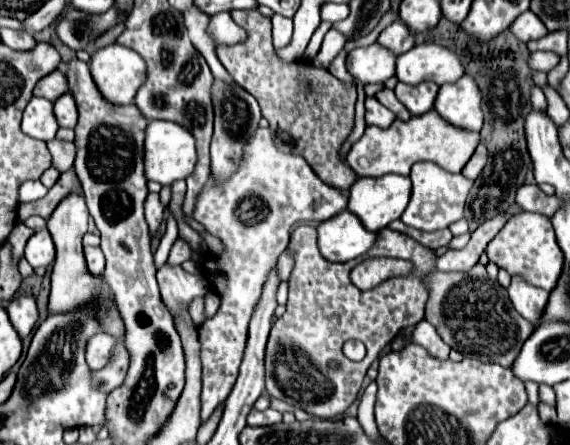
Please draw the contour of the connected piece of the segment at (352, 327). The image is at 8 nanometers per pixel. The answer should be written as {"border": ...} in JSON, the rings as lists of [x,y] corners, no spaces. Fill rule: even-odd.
{"border":[[[309,224],[297,226],[291,234],[289,248],[293,250],[295,268],[289,276],[287,310],[281,318],[275,320],[269,340],[267,340],[267,348],[265,348],[265,390],[271,396],[285,400],[287,404],[291,404],[295,408],[301,408],[311,416],[333,418],[333,416],[343,414],[349,408],[349,404],[357,398],[367,368],[381,354],[381,350],[391,342],[391,338],[395,338],[395,334],[399,330],[411,328],[423,320],[425,302],[429,298],[427,288],[425,288],[425,278],[435,270],[437,256],[433,250],[417,244],[413,238],[403,236],[401,232],[393,232],[389,228],[383,228],[377,232],[377,244],[373,246],[373,252],[369,252],[369,254],[371,256],[399,256],[403,260],[409,260],[413,264],[413,272],[409,272],[409,276],[405,276],[405,278],[389,278],[387,282],[379,284],[377,288],[363,292],[349,280],[349,272],[361,262],[361,258],[349,260],[343,264],[335,264],[335,262],[325,260],[319,254],[317,232],[313,226],[309,226]],[[351,338],[361,340],[367,346],[367,356],[361,362],[351,362],[341,352],[345,340],[351,340]],[[329,362],[337,362],[339,368],[331,370]]]}

